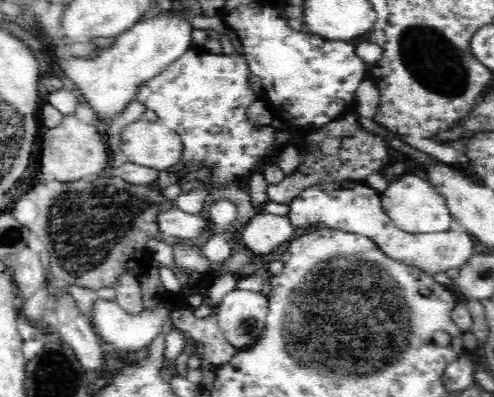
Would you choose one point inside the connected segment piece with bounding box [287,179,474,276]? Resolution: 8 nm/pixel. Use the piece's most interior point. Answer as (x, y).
(350, 205)

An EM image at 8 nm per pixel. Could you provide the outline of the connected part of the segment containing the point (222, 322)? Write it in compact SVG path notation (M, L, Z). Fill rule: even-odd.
M235 288L218 306L218 326L230 344L249 347L262 336L268 311L269 299L262 292Z

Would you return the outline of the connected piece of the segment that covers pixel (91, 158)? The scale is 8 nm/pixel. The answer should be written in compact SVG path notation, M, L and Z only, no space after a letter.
M64 114L60 126L47 130L42 138L40 164L60 182L91 178L109 167L108 145L100 127L86 124L74 114Z

